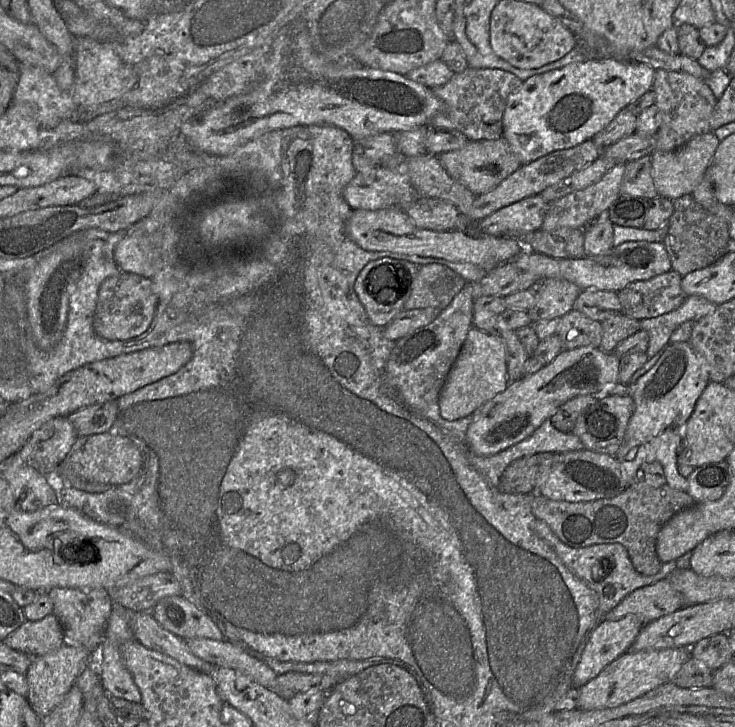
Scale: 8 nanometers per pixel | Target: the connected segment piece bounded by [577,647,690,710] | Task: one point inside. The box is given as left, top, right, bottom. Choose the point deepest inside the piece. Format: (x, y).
(632, 674)

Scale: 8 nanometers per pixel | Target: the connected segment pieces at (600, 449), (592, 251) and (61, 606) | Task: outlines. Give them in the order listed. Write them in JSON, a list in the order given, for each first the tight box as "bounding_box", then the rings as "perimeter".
[{"bounding_box":[572,395,635,456],"perimeter":[[[594,395],[599,396],[597,401],[585,409],[577,418],[572,433],[576,435],[582,442],[584,449],[597,453],[604,453],[614,456],[621,446],[629,420],[635,408],[635,403],[631,395]]]},{"bounding_box":[583,214,614,256],"perimeter":[[[602,214],[583,228],[586,256],[603,255],[614,247],[612,226],[608,215]]]},{"bounding_box":[45,588,113,650],"perimeter":[[[53,588],[45,592],[53,603],[53,613],[61,626],[64,643],[70,645],[84,646],[93,650],[98,648],[104,638],[104,630],[110,618],[113,601],[105,589],[81,590],[75,588]]]}]

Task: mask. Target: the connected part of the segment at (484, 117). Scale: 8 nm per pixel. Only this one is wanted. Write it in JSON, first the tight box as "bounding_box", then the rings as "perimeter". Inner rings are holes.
{"bounding_box":[427,67,523,140],"perimeter":[[[468,67],[461,73],[454,73],[447,83],[432,88],[442,102],[442,109],[427,126],[456,129],[469,140],[499,139],[503,136],[503,115],[508,98],[523,82],[513,73],[497,68]]]}

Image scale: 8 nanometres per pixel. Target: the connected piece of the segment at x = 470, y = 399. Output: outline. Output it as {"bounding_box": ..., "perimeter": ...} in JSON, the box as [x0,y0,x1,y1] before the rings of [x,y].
{"bounding_box":[437,327,509,421],"perimeter":[[[471,327],[440,392],[437,403],[441,416],[454,421],[471,415],[485,402],[503,392],[509,383],[503,344],[494,335]]]}

